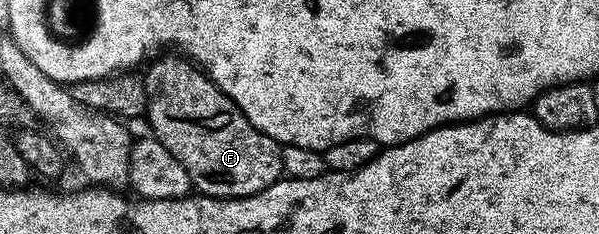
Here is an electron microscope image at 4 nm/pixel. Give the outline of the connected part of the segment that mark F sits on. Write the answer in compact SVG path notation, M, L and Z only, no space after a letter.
M158 55L153 65L143 72L145 78L145 114L144 119L149 120L148 131L167 150L183 170L187 170L189 181L194 189L202 196L214 196L229 200L232 196L250 196L259 194L259 190L267 190L276 180L283 176L282 145L271 139L263 130L251 126L251 122L243 114L219 86L198 68L196 63L190 62L184 55L161 56Z

